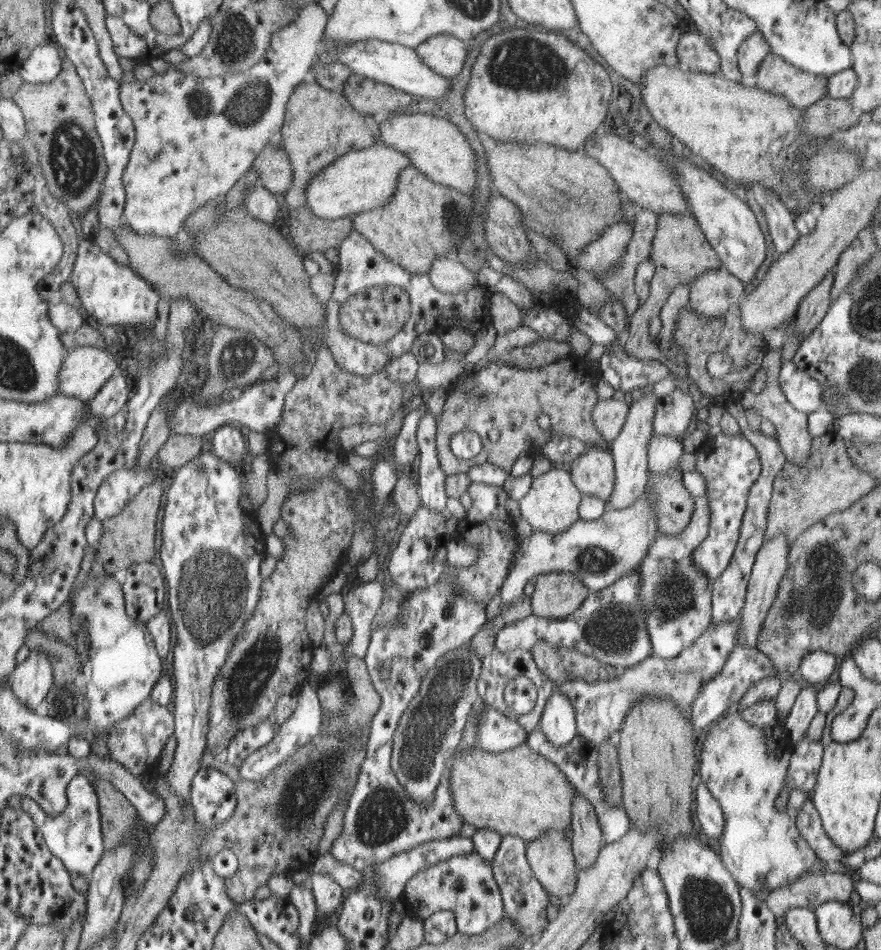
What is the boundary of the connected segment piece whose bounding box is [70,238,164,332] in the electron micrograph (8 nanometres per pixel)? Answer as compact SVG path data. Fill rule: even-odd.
M80 238L79 242L78 259L70 280L88 315L106 326L123 325L133 332L153 330L158 317L158 302L164 297L162 292L129 266L117 264L93 240Z

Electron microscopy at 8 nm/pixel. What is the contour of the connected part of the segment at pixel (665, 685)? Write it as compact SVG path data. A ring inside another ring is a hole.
M733 618L730 622L712 621L707 630L676 658L661 658L656 655L635 667L625 669L618 677L605 674L594 683L571 677L557 684L557 690L571 700L572 707L576 710L576 725L579 726L580 737L584 737L593 748L597 748L604 742L618 738L626 720L626 713L630 708L634 708L635 694L648 693L655 697L672 697L684 716L692 716L692 705L699 694L701 684L723 670L727 656L736 647L738 634L739 618Z

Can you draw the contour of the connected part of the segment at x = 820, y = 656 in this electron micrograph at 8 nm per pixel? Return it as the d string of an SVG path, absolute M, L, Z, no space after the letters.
M820 651L808 653L802 657L799 672L806 684L824 686L836 672L836 656Z

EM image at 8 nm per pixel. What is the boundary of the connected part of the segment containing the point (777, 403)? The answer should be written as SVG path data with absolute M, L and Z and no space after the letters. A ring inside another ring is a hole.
M785 347L770 349L764 356L761 367L766 371L766 384L764 384L763 390L757 394L754 409L774 424L777 432L777 441L785 454L786 460L797 465L803 465L809 457L813 438L808 433L807 415L801 413L799 409L791 404L791 401L787 399L781 386L778 384L778 376L781 370L780 362L783 360L781 356L783 356Z

